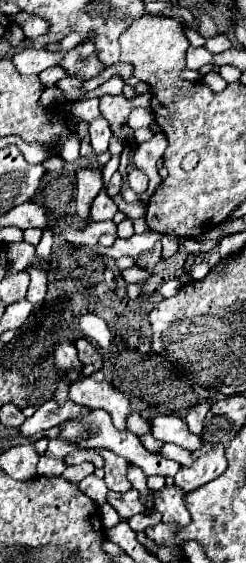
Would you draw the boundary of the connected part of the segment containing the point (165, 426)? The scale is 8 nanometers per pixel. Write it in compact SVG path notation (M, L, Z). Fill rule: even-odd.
M176 415L154 417L154 419L150 419L150 425L152 425L152 435L164 443L174 443L188 451L196 451L204 445L202 437L190 433L186 421L182 421Z

